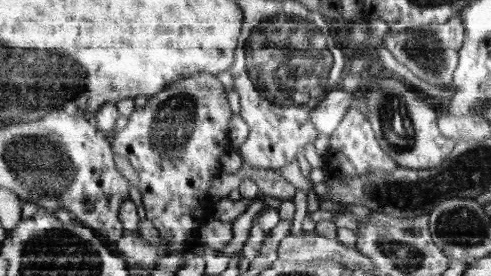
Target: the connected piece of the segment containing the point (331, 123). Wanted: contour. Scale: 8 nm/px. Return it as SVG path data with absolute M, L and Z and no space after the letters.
M332 91L320 101L320 105L310 115L310 123L318 131L320 141L328 139L328 135L338 129L350 107L354 107L354 95L346 91Z

